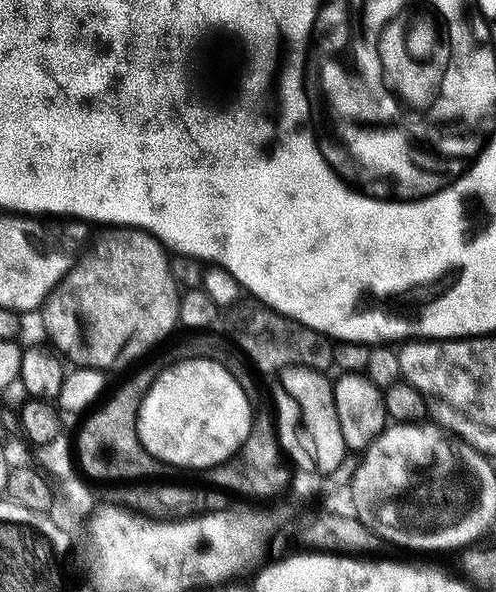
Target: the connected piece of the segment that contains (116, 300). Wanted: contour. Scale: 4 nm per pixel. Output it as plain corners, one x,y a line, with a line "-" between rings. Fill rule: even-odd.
110,227
102,233
98,238
89,242
88,248
79,256
71,269
62,276
62,282
51,291
50,296
46,298
41,306
40,314
42,313
42,325
46,328
46,333
50,336
49,344
67,362
72,362
75,366
84,368
99,369
110,371
110,369
122,369
125,365
133,366
134,360
137,357
142,357
149,351
153,345
158,345
173,329
178,325
178,299
180,296
180,287
172,279
172,271
170,270
170,257
168,250
161,241
155,239
151,233
144,232
143,229
131,229
129,227

